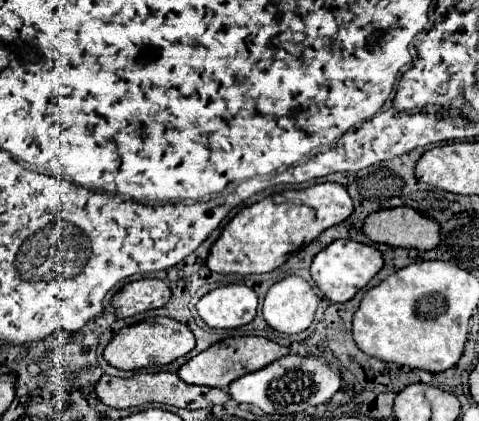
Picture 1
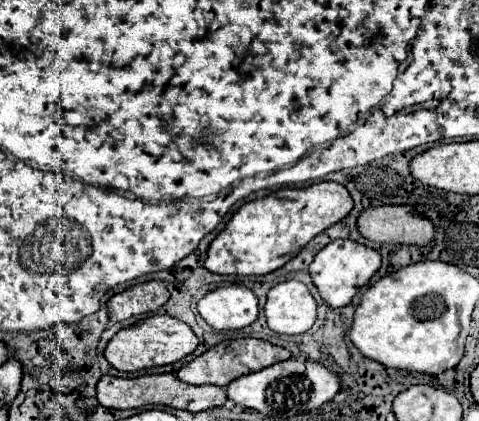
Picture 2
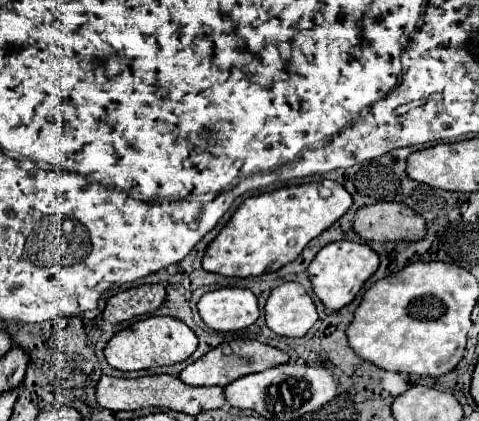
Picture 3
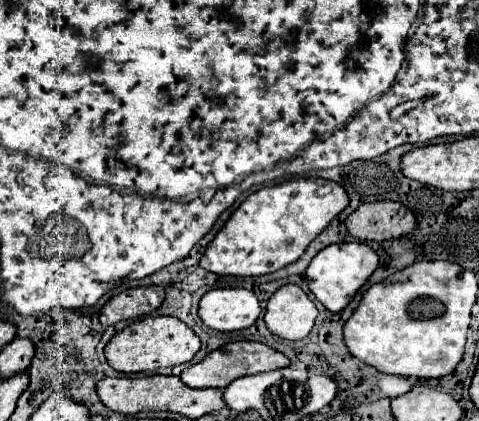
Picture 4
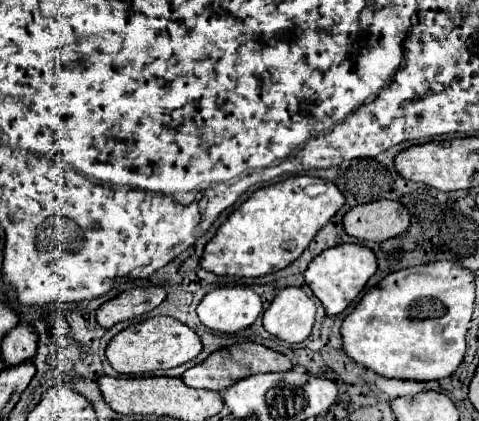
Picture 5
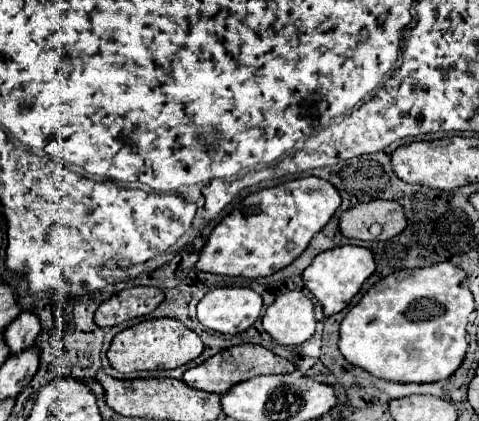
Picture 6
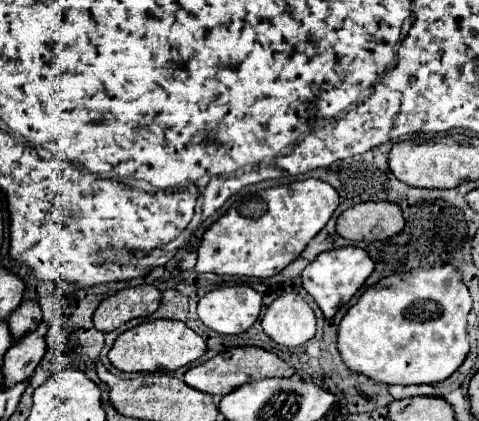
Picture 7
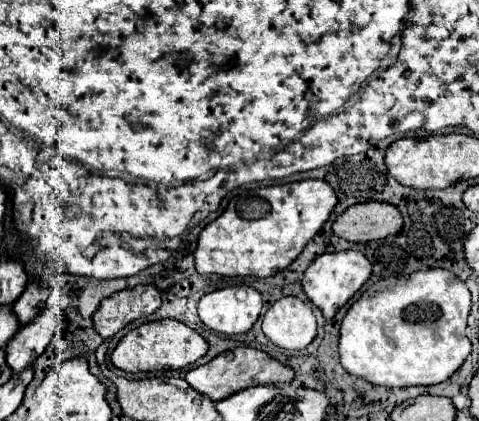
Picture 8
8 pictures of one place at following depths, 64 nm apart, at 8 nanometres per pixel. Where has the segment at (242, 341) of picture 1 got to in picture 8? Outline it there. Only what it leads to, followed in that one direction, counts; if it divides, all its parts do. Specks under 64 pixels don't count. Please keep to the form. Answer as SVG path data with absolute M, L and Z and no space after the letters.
M242 346L242 348L234 348L230 352L216 356L208 364L192 368L190 372L186 372L184 378L194 390L202 392L204 396L208 396L212 400L222 400L222 398L232 396L234 392L244 390L248 386L258 386L258 384L266 384L266 382L292 382L294 370L290 366L284 366L282 362L278 362L276 358L268 356L262 350Z

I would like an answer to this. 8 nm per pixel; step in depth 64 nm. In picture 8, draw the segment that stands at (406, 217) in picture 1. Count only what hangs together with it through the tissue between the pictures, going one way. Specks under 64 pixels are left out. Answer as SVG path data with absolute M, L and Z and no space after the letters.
M364 202L340 214L332 230L350 242L380 240L402 230L402 214L396 206L386 202Z

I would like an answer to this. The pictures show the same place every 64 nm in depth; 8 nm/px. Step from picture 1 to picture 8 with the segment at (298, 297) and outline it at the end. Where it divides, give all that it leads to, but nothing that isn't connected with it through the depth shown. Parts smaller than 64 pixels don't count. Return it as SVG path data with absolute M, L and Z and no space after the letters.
M286 296L268 308L262 318L262 330L276 346L302 350L316 336L316 318L300 298Z

